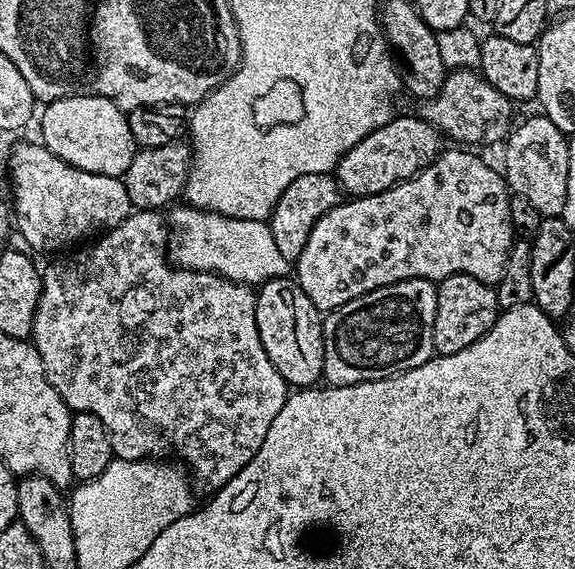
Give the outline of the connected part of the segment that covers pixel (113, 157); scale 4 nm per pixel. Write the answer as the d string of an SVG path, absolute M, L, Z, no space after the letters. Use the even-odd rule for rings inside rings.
M66 96L52 100L43 112L43 140L47 151L61 157L65 163L93 174L122 177L133 162L137 145L127 121L128 113L104 96Z

